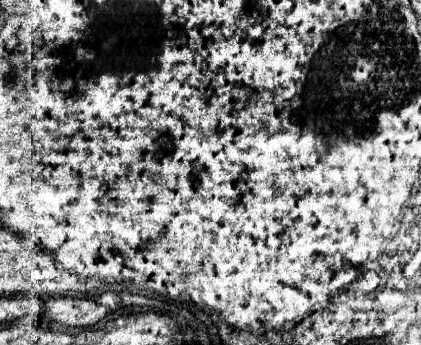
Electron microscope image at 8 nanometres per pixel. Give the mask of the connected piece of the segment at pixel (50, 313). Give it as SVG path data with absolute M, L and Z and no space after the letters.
M60 296L60 298L50 298L44 304L42 318L48 324L54 322L66 328L90 328L98 324L106 314L108 310L100 306L96 300Z

